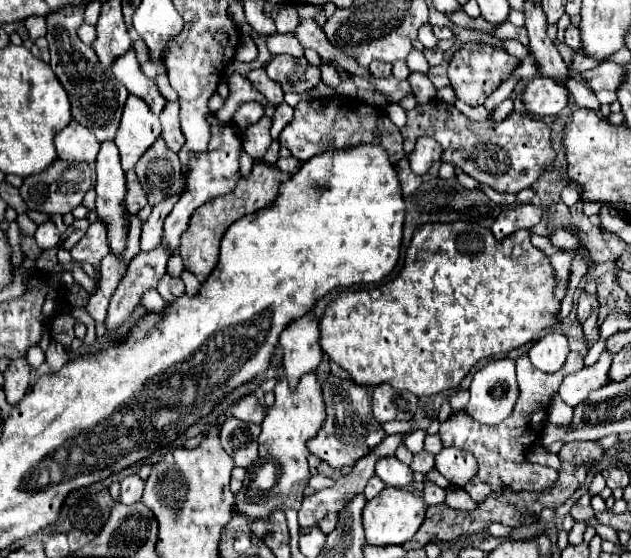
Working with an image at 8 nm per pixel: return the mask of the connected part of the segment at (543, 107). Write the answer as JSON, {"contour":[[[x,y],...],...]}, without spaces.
{"contour":[[[535,77],[525,85],[521,101],[535,117],[557,115],[567,105],[567,89],[549,77]]]}

